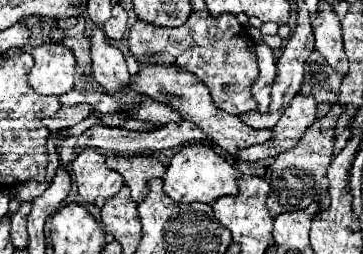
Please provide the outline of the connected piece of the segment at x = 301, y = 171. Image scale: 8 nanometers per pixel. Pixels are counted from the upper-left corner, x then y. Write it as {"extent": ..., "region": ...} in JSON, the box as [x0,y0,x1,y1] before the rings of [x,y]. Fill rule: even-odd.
{"extent":[267,105,343,215],"region":[[[333,105],[331,111],[317,119],[307,131],[305,135],[297,141],[297,145],[289,151],[283,151],[275,157],[273,163],[273,175],[277,175],[277,183],[275,191],[269,195],[267,199],[267,209],[271,211],[271,215],[279,215],[283,211],[297,211],[297,209],[305,209],[311,203],[321,203],[323,207],[329,205],[329,195],[327,195],[327,167],[331,163],[333,157],[333,143],[335,143],[335,125],[337,119],[343,113],[343,105]]]}

